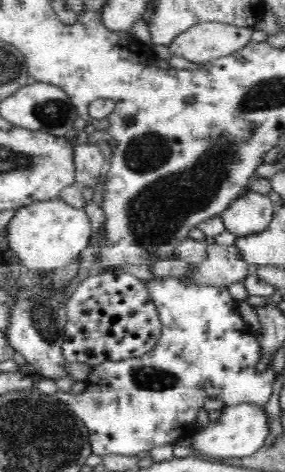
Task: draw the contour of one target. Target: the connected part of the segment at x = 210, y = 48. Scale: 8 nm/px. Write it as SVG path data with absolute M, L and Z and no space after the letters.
M203 21L181 33L168 46L171 54L206 63L233 54L251 41L252 27L233 26L217 21Z

